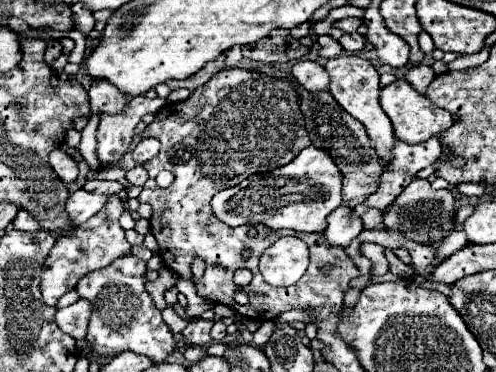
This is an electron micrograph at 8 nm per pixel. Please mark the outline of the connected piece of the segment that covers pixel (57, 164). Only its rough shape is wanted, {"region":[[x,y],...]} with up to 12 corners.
{"region":[[64,150],[50,154],[50,166],[62,182],[76,182],[78,164]]}

